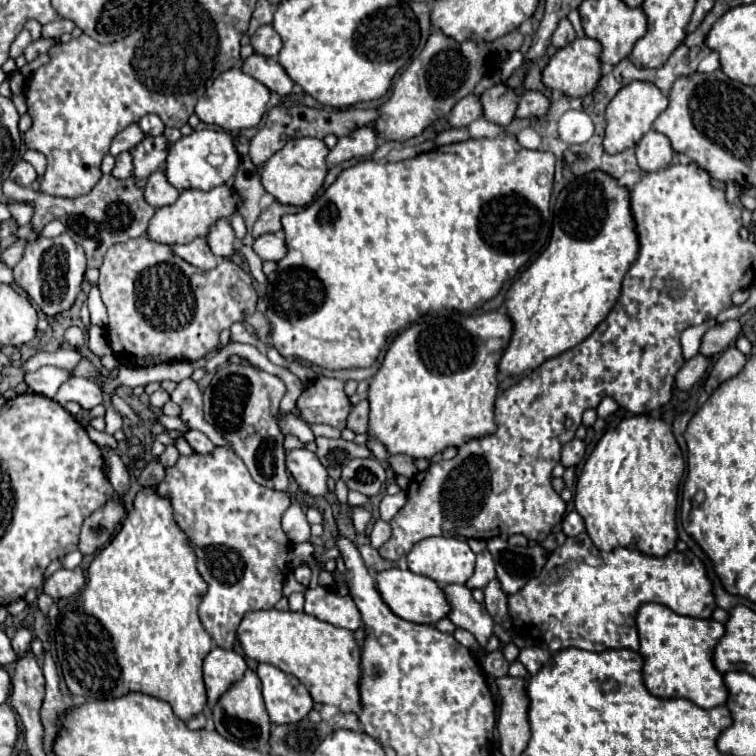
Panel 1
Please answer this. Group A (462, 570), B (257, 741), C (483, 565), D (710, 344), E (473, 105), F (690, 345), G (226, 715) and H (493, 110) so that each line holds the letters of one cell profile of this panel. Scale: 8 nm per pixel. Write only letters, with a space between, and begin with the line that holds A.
A
B G
C
D
E
F
H

